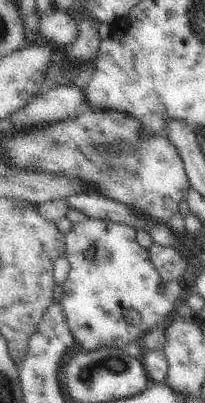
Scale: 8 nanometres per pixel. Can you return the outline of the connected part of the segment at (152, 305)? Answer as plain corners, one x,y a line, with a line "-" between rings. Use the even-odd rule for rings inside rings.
86,218
72,226
65,235
64,256
70,263
68,277
62,284
60,305
64,309
68,327
82,348
96,350
104,346
125,349
132,341
139,341
146,331
164,321
176,310
185,293
179,280
168,281
156,269
149,250
144,249
137,240
137,231
124,225
106,220
-
132,309
141,315
141,323
132,325
125,320
124,310

